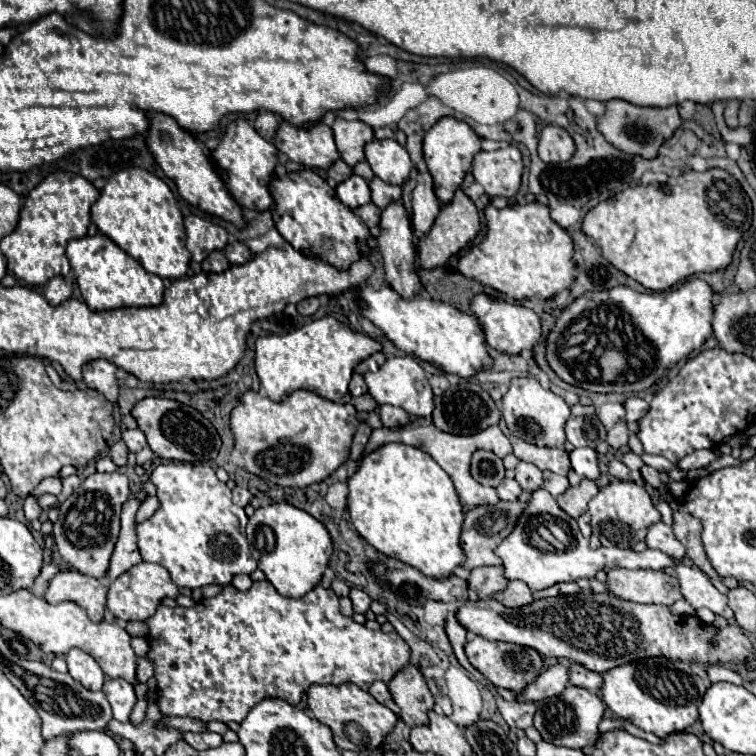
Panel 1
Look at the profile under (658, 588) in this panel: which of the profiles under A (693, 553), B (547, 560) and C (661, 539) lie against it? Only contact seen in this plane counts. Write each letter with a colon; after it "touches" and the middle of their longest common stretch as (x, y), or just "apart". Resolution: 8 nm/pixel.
A: apart
B: touches (634, 568)
C: apart

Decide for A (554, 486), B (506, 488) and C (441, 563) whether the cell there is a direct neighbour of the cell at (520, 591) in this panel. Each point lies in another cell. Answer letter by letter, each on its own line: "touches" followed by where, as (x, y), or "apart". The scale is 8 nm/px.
A: apart
B: apart
C: apart

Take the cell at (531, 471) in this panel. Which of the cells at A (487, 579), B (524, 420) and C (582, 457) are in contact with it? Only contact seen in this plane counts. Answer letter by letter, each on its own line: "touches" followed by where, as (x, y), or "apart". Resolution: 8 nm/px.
A: apart
B: apart
C: apart

